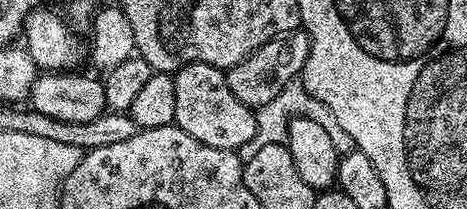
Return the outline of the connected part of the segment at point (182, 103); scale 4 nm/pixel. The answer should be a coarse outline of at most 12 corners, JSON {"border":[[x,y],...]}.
{"border":[[204,62],[174,71],[174,125],[236,152],[255,110]]}

